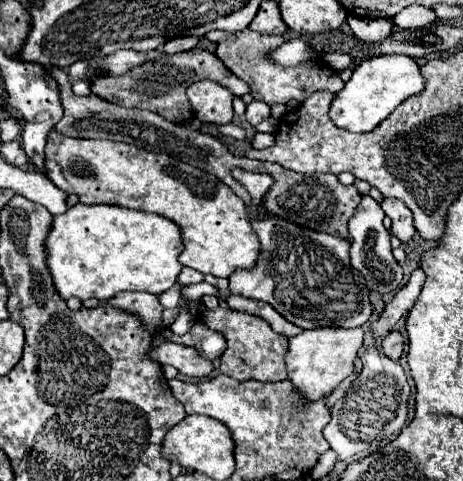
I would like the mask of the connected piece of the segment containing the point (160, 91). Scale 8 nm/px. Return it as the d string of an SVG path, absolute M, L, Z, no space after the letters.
M199 46L191 48L187 52L173 54L173 56L161 54L155 60L133 66L129 72L125 72L123 76L117 76L117 78L93 80L91 92L97 94L99 98L121 104L125 108L147 108L147 110L157 112L159 116L179 124L179 122L193 118L193 108L191 108L185 92L193 82L199 82L199 80L213 80L217 84L223 84L235 96L243 96L249 92L249 86L241 78L237 78L233 72L229 72L215 54L211 54Z

